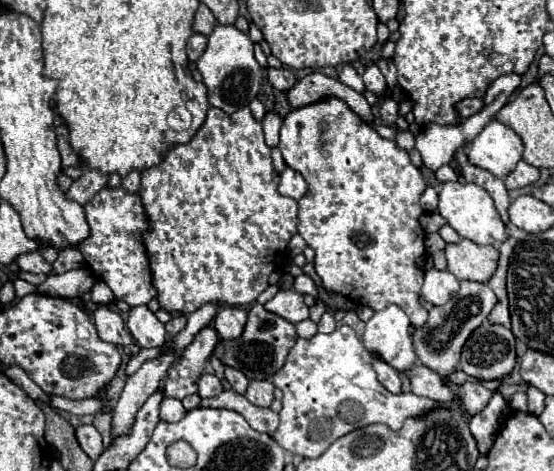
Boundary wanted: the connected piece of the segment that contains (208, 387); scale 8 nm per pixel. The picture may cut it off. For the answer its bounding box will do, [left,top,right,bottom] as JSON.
[198,374,222,398]

